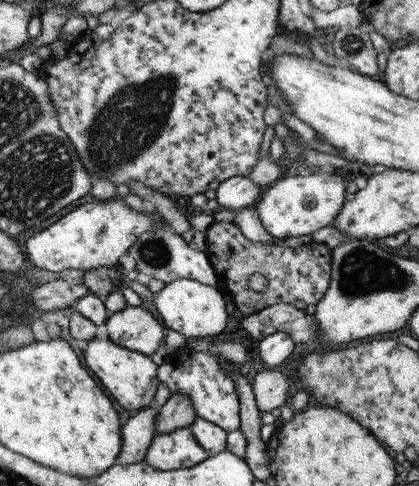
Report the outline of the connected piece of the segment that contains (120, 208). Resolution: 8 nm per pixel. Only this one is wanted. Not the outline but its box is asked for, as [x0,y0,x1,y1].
[23,199,155,273]

